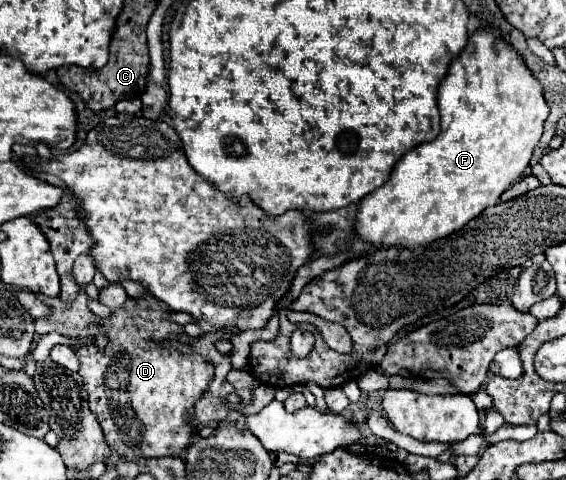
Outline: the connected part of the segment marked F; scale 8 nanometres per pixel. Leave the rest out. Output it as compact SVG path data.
M490 30L472 32L464 52L452 60L448 76L438 86L438 108L442 116L440 134L432 142L408 150L394 166L390 180L358 204L356 234L364 244L378 248L418 248L466 226L470 218L498 204L502 192L522 178L540 142L542 124L548 118L548 104L544 102L540 82L530 74L518 52Z

